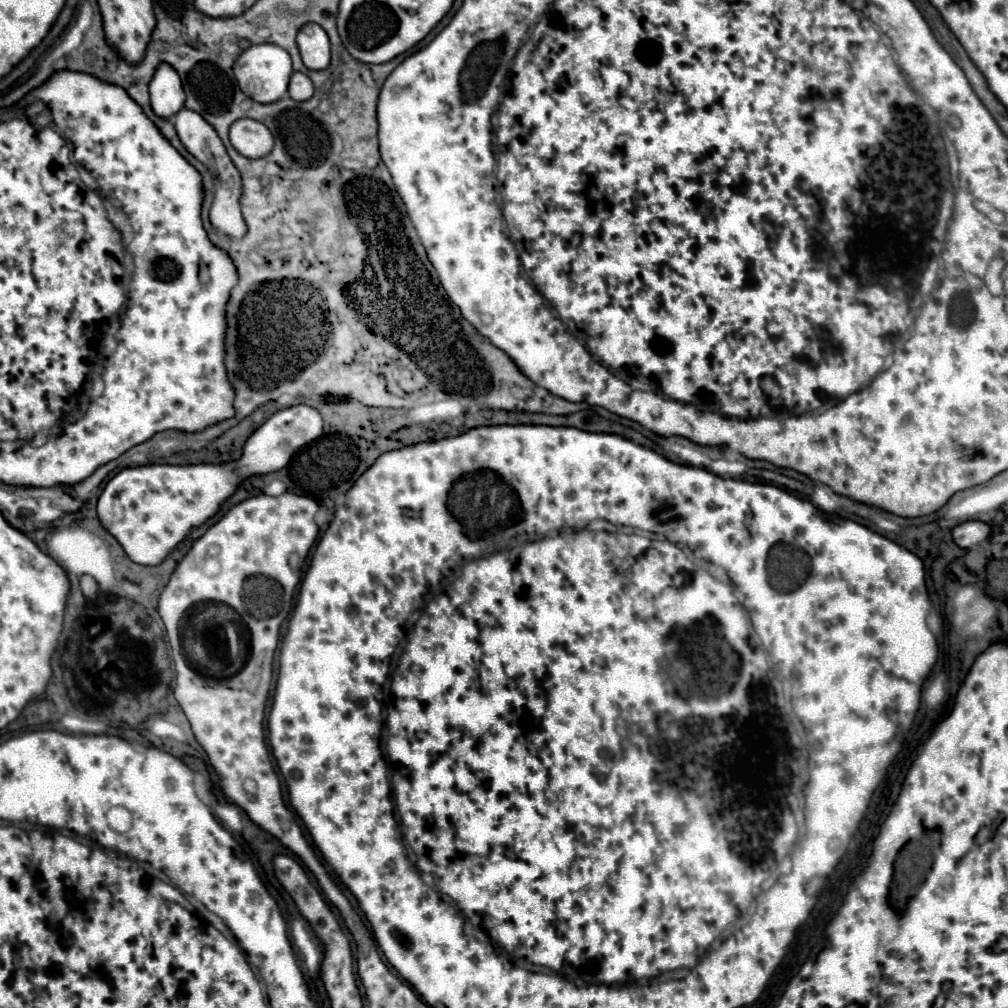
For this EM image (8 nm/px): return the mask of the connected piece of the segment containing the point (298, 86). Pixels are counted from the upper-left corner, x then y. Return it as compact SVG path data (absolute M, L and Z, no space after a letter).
M294 72L290 76L290 84L288 84L288 94L294 100L308 100L314 94L314 86L310 82L310 78L302 72Z

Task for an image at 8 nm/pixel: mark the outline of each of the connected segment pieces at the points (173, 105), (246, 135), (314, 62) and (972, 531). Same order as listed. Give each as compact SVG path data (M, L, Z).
M160 64L150 84L150 102L156 116L170 120L176 112L184 108L184 90L180 76L168 64Z
M240 118L230 126L230 142L246 158L262 158L272 150L270 130L252 118Z
M314 22L302 26L296 42L306 68L324 70L330 64L330 40L322 26Z
M962 522L952 530L952 540L964 550L984 542L988 536L990 536L990 526L984 522Z

